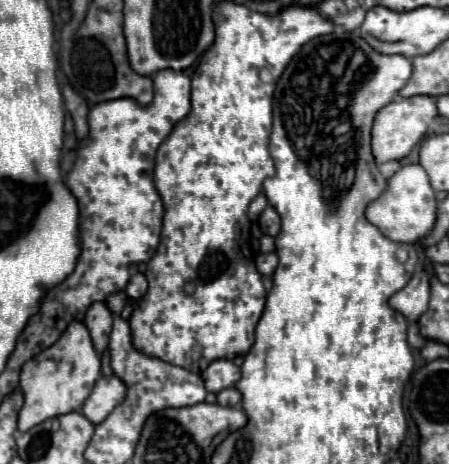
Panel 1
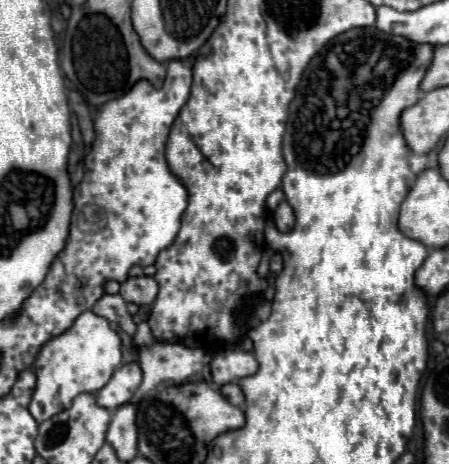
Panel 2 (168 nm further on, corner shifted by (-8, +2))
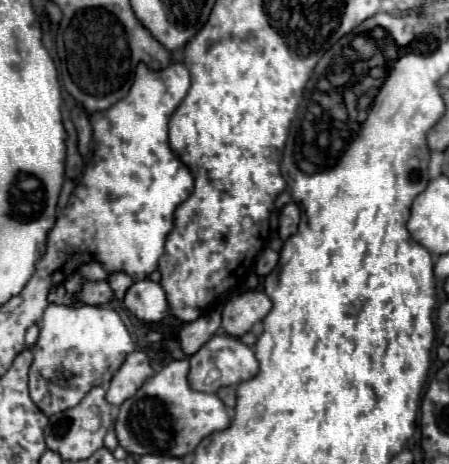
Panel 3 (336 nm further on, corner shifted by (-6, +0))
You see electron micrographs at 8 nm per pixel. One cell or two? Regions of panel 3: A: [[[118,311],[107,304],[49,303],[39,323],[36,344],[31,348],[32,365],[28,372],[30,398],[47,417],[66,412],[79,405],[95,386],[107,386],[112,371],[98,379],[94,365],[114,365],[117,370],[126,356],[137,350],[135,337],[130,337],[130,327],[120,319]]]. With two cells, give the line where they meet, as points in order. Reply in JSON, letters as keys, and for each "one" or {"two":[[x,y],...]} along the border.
{"A":"one"}

